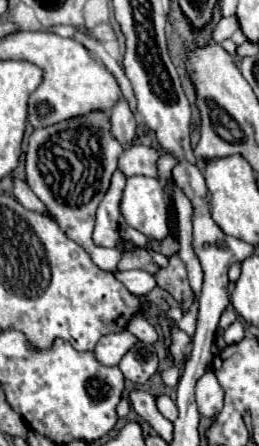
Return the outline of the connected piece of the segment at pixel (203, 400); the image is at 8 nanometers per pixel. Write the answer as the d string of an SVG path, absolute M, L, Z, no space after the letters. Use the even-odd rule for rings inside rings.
M207 370L199 380L197 380L197 388L195 388L195 398L197 398L197 406L199 412L207 418L213 418L221 412L223 408L223 388L217 380L217 376L213 374L213 370Z

